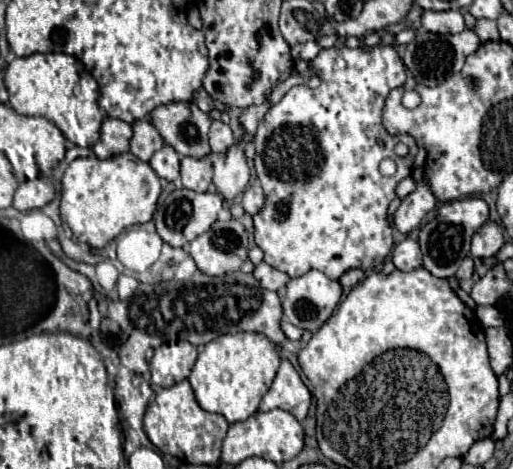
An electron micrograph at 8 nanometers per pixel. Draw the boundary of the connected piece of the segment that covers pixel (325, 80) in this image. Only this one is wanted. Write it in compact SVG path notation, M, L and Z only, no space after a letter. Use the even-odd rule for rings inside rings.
M339 39L331 49L323 49L311 61L311 71L321 79L319 87L311 89L309 85L295 85L277 105L273 105L265 113L263 121L259 121L259 127L257 127L257 155L255 155L253 163L255 163L255 173L257 173L259 181L261 181L263 193L265 193L265 207L257 215L253 215L255 243L263 249L265 261L271 267L287 273L289 277L301 277L303 273L307 273L311 269L317 269L317 271L325 273L331 279L339 279L345 271L351 271L351 269L363 269L363 271L375 269L377 265L383 263L383 259L391 251L391 247L393 247L393 235L391 235L391 227L387 223L387 207L395 199L395 187L397 187L397 183L413 173L413 161L415 161L415 155L417 155L417 141L411 135L389 135L383 129L383 125L381 125L381 109L383 109L385 97L389 95L391 89L403 87L405 81L407 81L403 59L395 51L395 47L391 47L391 45L375 45L375 47L357 47L357 49L351 49L351 47L345 45L343 39ZM397 143L405 143L409 147L409 155L407 157L397 157L395 155L393 149L395 149ZM387 157L397 163L397 173L393 177L385 177L379 171L379 163L383 159L387 159Z

